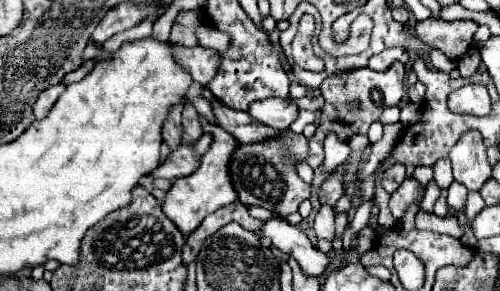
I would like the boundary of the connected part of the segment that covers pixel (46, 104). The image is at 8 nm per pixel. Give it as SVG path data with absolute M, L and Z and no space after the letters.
M64 84L50 86L48 90L44 90L44 92L40 94L40 98L34 102L34 116L36 116L36 118L46 118L48 112L50 112L50 108L54 106L54 102L58 100L58 96L60 96L64 90L66 90Z

